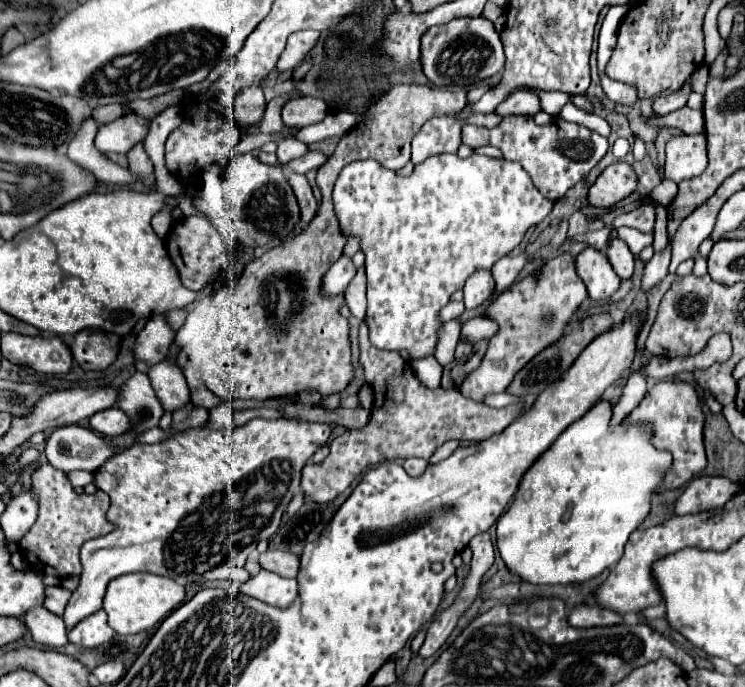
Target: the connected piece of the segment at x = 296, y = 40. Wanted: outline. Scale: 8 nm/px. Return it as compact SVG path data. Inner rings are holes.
M297 31L297 33L289 35L287 47L279 57L277 69L279 71L295 69L309 55L313 45L317 43L317 37L319 37L319 31Z

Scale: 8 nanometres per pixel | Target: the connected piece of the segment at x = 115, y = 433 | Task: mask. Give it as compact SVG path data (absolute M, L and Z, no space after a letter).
M111 407L111 409L95 413L89 419L89 423L91 423L93 431L97 431L105 437L119 437L119 435L123 435L123 431L131 431L131 423L119 407Z

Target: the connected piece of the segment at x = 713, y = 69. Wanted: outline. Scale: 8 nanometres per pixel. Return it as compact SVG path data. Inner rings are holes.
M725 47L721 53L718 55L716 60L709 67L709 77L710 78L723 78L725 72L725 62L729 57L728 48Z

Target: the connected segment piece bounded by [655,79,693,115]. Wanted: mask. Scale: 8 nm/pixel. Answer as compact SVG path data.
M687 79L687 83L683 83L683 87L681 87L679 91L663 93L663 95L655 97L655 113L657 113L657 115L667 115L667 113L671 113L671 111L675 111L675 109L685 107L689 95L693 93L691 83L693 83L693 79Z

